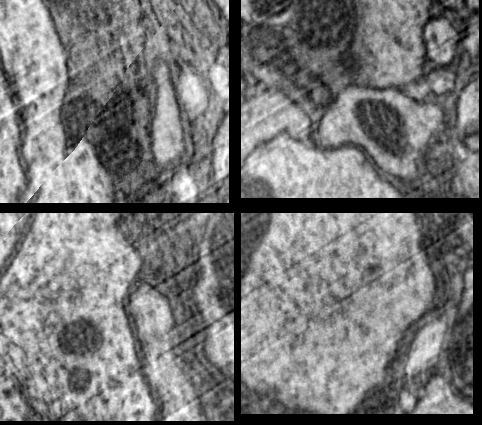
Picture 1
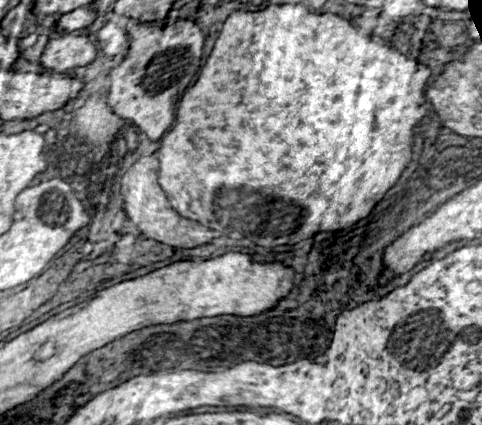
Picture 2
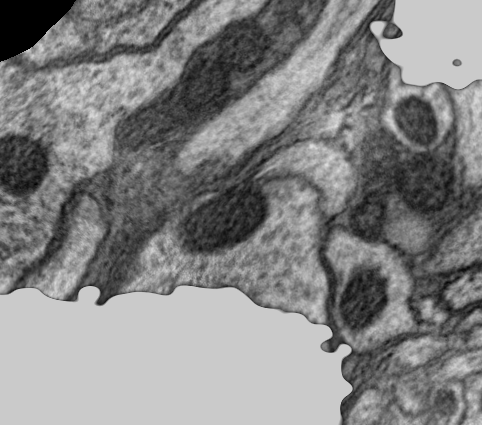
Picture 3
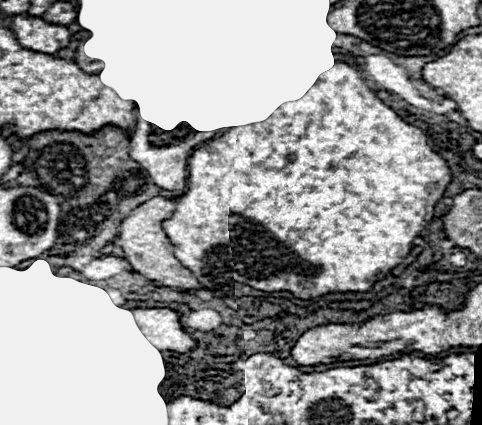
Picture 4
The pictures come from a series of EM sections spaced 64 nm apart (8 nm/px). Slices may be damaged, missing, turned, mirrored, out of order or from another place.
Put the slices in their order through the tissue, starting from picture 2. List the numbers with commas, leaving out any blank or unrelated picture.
2, 3, 4, 1

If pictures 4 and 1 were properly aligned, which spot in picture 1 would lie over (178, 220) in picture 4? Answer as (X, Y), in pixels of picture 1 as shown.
(290, 144)

